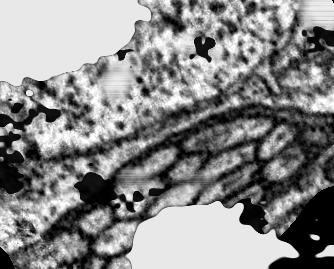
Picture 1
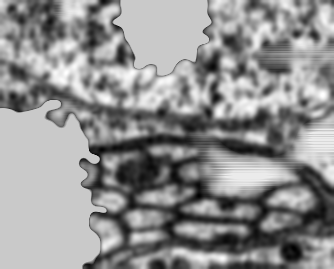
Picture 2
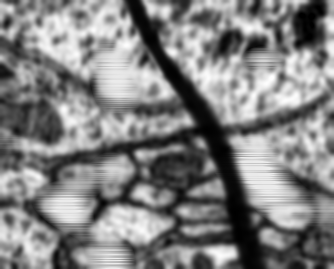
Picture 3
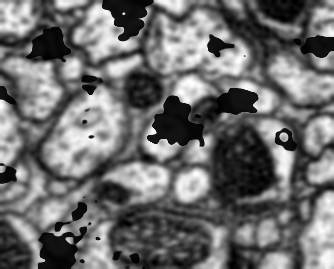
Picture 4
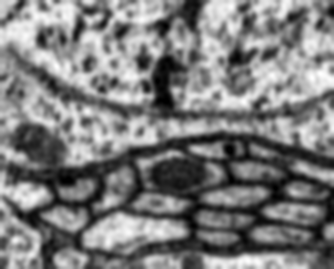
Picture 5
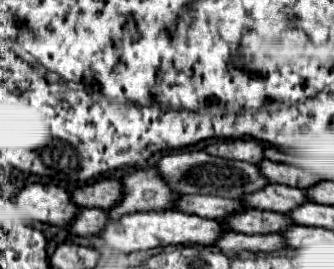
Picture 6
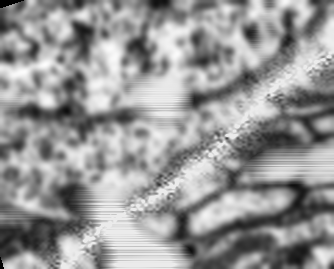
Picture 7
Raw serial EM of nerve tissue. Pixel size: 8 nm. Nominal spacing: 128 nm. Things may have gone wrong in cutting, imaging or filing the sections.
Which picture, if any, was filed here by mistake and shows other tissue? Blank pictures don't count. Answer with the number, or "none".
4

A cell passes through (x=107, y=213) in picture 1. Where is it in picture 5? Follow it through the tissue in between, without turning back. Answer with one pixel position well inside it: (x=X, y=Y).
(x=119, y=187)

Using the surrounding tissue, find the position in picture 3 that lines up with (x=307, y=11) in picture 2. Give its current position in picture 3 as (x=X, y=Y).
(x=289, y=17)

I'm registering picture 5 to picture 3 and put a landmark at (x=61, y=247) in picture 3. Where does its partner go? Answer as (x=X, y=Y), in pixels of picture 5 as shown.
(x=41, y=253)

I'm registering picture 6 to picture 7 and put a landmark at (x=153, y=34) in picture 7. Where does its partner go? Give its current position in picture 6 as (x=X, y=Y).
(x=197, y=31)

